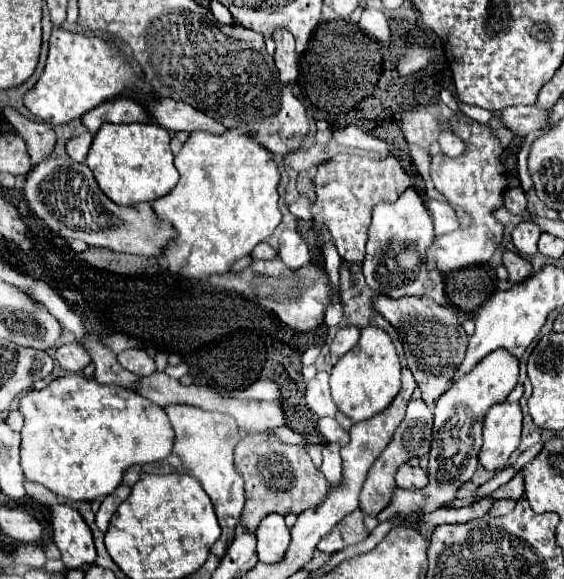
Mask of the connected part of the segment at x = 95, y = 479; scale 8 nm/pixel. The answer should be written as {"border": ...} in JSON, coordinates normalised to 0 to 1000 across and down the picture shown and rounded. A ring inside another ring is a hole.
{"border":[[[117,646],[74,674],[50,674],[32,691],[32,708],[43,718],[35,801],[46,829],[74,836],[99,857],[121,864],[177,864],[206,846],[216,815],[234,801],[259,801],[287,794],[301,784],[309,767],[309,743],[287,701],[245,684],[213,667],[174,663],[167,653],[145,646]]]}

